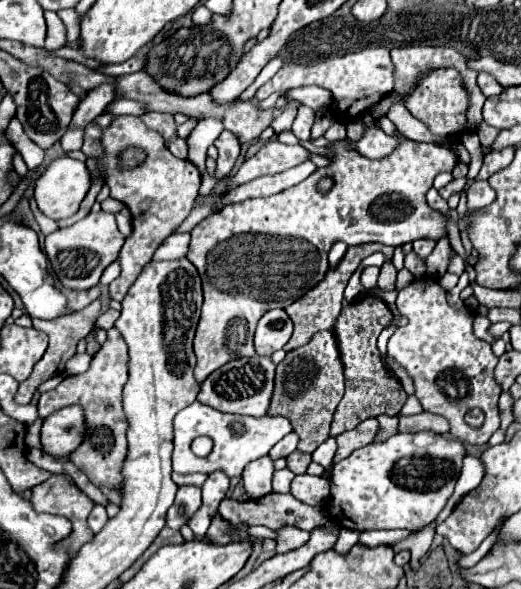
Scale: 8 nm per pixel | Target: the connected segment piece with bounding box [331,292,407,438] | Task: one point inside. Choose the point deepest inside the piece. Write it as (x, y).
(369, 391)

